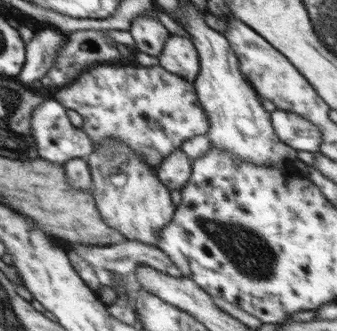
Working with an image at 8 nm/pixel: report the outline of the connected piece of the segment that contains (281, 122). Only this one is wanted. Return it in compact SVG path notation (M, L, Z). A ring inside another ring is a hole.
M276 109L271 113L271 124L282 142L294 150L308 151L312 154L320 151L321 131L301 115Z

